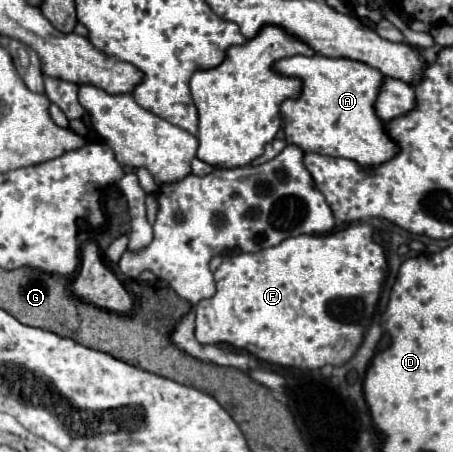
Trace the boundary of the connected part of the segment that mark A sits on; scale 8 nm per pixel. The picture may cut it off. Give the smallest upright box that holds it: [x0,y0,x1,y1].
[273,56,397,168]

